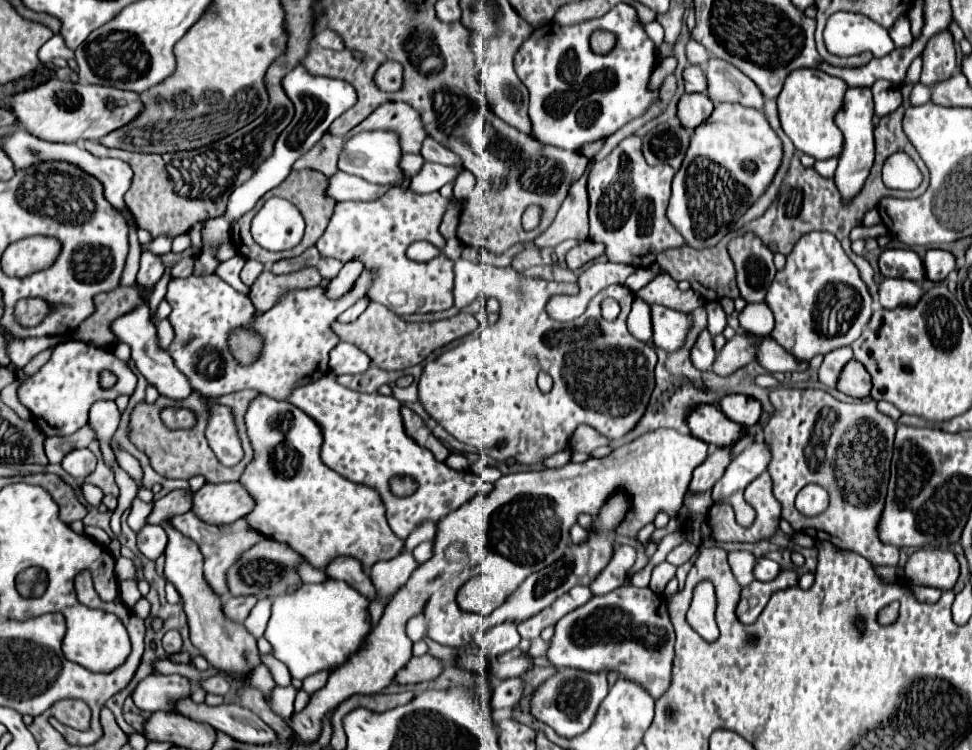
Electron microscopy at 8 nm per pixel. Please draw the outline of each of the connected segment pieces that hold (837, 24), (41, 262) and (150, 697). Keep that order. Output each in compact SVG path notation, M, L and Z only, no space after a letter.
M836 12L828 18L824 28L827 50L839 57L849 57L864 50L882 58L896 46L886 28L862 14Z
M32 236L12 242L2 256L2 270L8 276L30 276L49 268L60 256L62 244L47 236Z
M152 674L138 684L132 698L144 712L176 712L176 704L190 698L190 682L180 674Z

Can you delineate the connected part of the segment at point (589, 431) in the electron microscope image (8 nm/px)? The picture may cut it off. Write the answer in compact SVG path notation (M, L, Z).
M580 424L572 436L572 448L576 452L592 452L598 446L606 446L606 444L610 444L610 440L588 424Z

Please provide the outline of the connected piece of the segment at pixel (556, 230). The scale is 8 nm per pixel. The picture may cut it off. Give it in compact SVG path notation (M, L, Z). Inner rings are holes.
M584 172L580 180L570 186L570 192L558 210L554 224L534 240L536 248L554 248L568 238L586 240L588 238L588 174Z

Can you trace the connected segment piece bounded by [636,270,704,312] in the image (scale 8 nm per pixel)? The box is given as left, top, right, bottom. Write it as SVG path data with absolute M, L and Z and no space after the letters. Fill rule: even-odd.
M664 270L656 274L642 290L638 290L636 298L642 298L646 304L660 304L678 312L692 312L704 306L704 300L698 292L694 290L682 292L678 288L678 282Z

